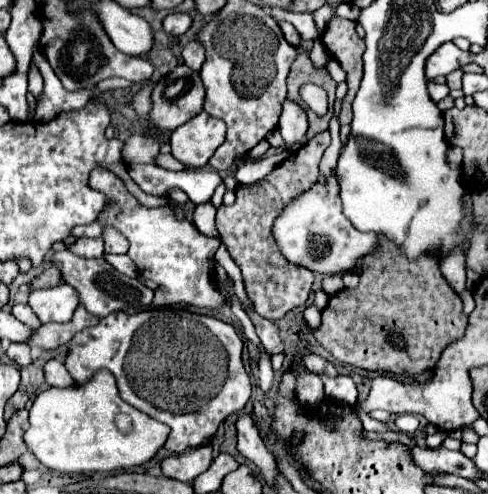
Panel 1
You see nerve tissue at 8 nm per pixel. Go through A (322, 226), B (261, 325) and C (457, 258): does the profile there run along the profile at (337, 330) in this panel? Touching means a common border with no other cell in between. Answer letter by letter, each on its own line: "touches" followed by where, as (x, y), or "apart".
A: touches (368, 252)
B: apart
C: touches (446, 279)

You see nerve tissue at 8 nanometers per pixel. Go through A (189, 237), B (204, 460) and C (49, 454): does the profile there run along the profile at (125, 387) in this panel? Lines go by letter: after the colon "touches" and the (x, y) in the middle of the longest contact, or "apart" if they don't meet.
A: touches (165, 306)
B: touches (189, 449)
C: touches (129, 403)

